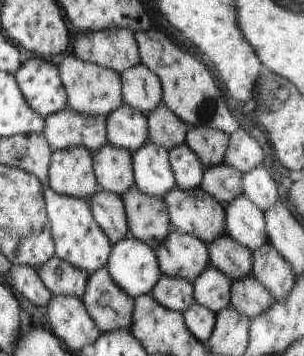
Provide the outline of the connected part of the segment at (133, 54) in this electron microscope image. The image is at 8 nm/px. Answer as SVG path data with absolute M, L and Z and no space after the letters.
M131 28L77 32L74 55L84 62L91 62L121 74L123 70L141 62L135 32Z

